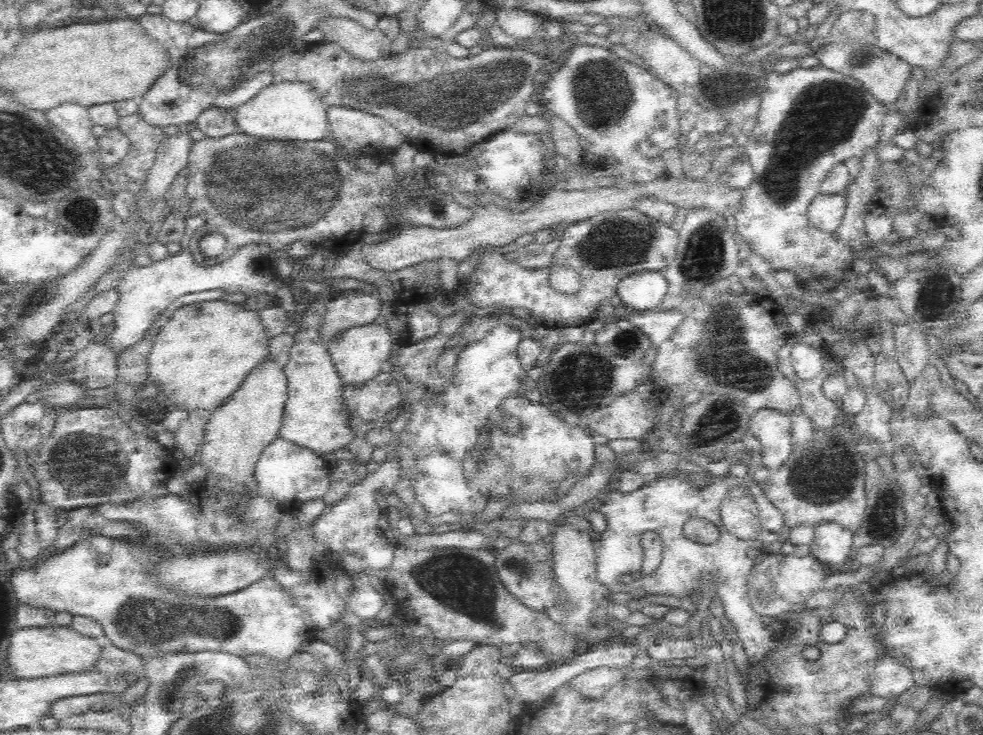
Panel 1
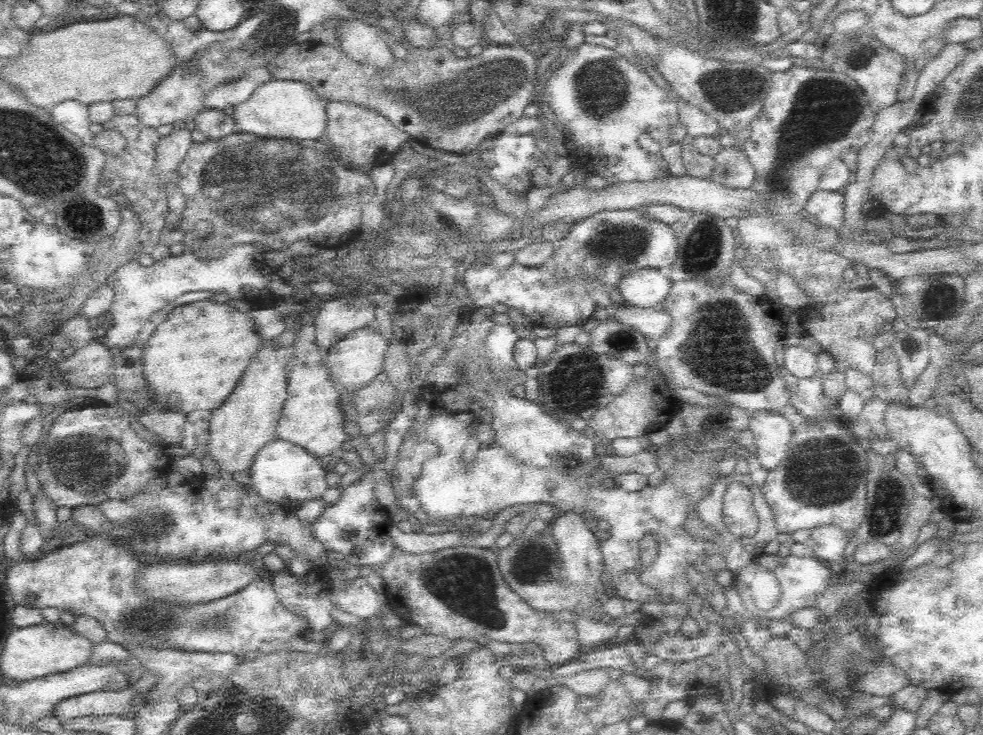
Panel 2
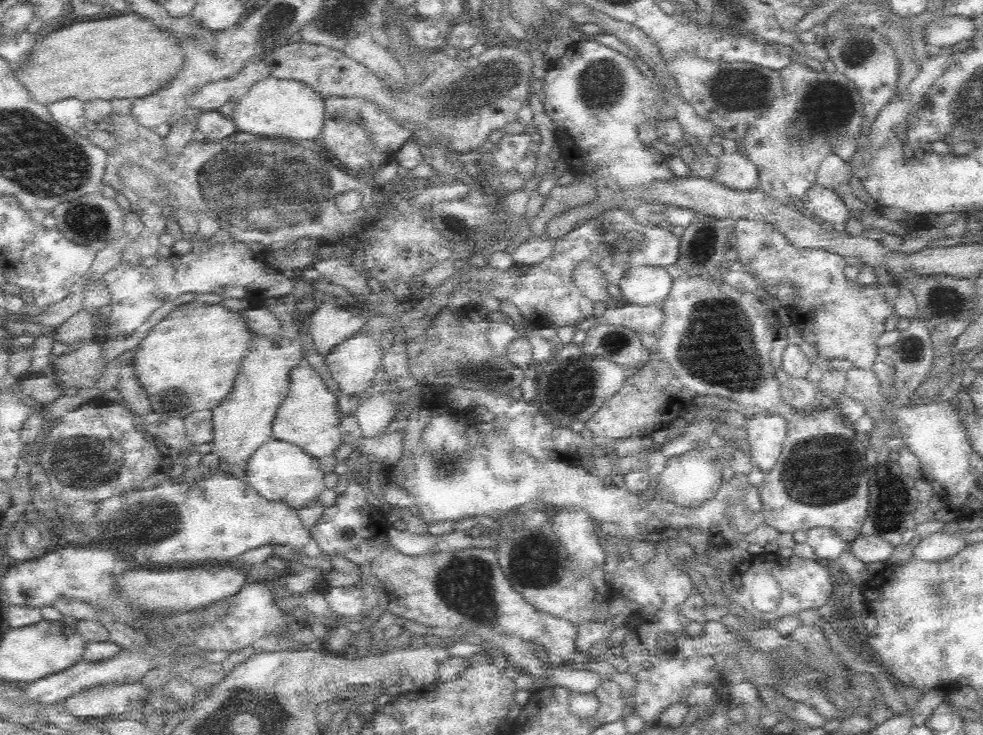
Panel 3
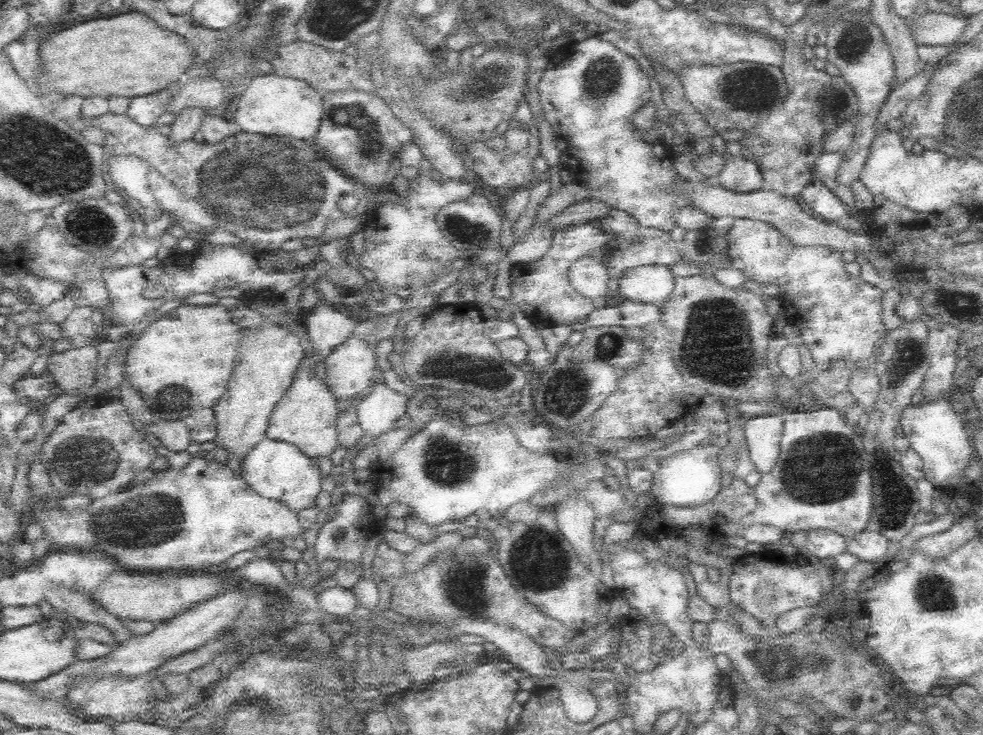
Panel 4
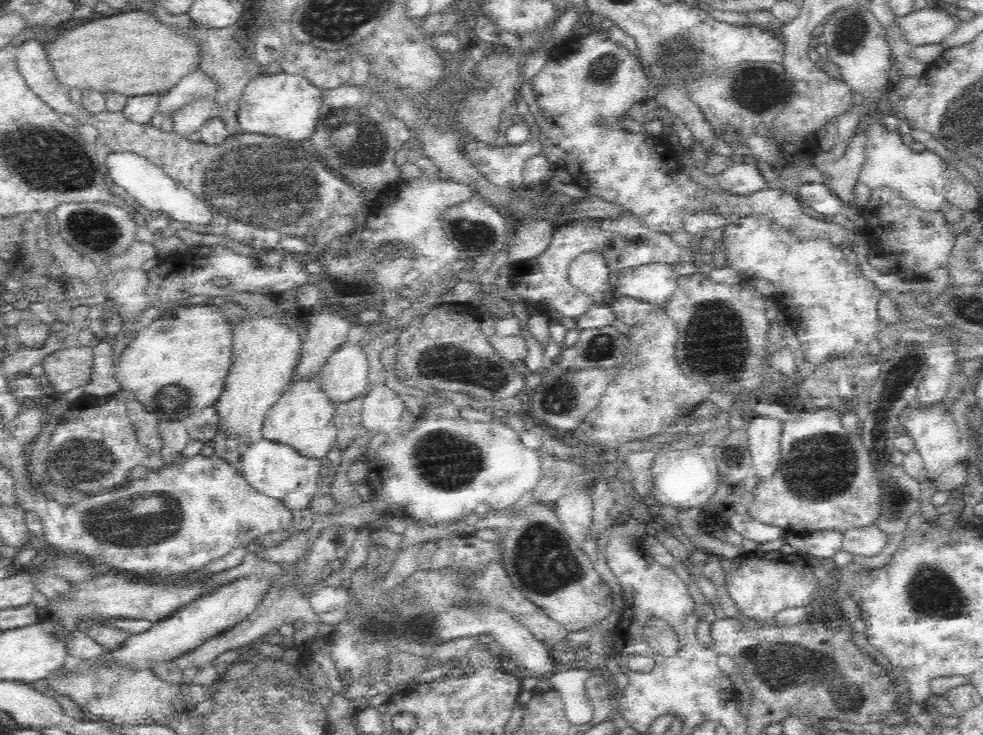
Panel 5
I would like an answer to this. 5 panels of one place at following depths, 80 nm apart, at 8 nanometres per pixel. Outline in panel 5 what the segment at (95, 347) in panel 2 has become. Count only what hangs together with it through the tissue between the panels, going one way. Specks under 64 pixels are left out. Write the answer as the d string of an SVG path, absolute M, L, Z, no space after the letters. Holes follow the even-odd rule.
M81 345L75 348L64 346L46 356L41 365L44 367L44 376L52 384L54 392L66 393L90 382L93 348Z

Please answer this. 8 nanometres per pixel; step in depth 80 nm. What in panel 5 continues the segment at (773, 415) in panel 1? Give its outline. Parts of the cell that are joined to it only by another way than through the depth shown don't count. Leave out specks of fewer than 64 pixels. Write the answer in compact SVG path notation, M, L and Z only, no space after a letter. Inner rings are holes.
M754 415L746 423L746 437L751 454L751 474L759 481L770 478L781 456L781 436L784 420Z

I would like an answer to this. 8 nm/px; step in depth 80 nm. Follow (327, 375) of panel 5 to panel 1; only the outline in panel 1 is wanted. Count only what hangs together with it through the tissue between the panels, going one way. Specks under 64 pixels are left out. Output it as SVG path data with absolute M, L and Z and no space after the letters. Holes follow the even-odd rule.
M368 324L338 334L336 338L332 338L328 342L327 350L342 384L360 386L375 378L380 374L381 366L388 364L388 360L393 354L394 342L390 328L384 328L380 324Z

